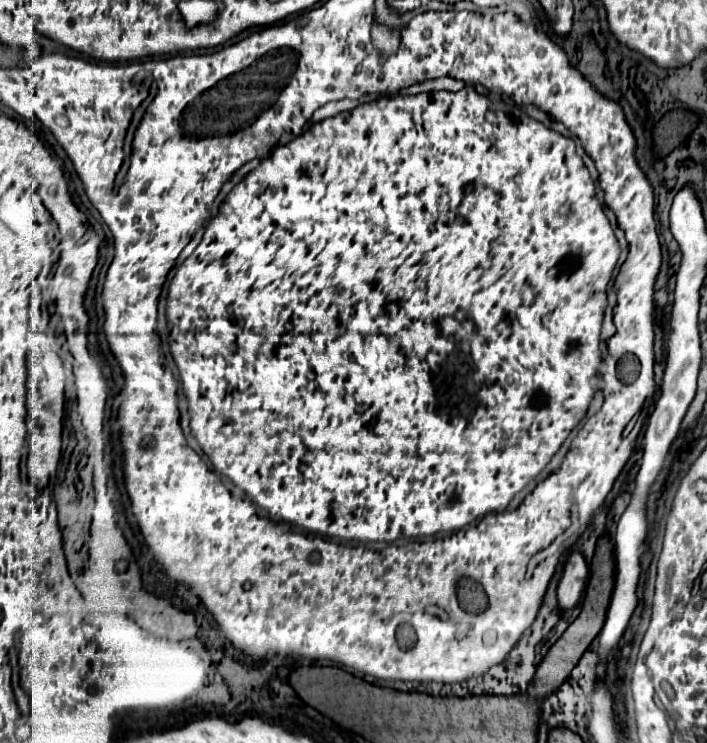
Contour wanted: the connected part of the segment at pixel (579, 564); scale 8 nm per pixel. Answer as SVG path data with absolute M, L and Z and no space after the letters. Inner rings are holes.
M572 553L564 565L564 573L558 585L558 603L562 609L574 609L584 593L588 581L588 565L580 553Z

